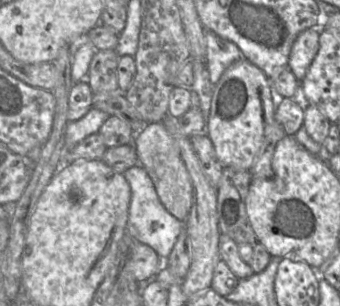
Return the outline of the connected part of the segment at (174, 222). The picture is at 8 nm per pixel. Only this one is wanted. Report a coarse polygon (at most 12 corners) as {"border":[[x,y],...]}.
{"border":[[141,165],[131,190],[126,233],[162,260],[185,222],[160,202]]}

